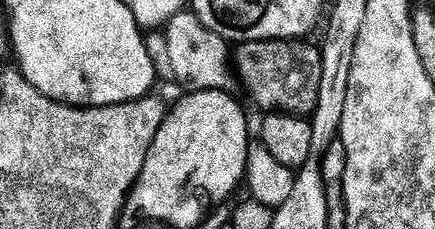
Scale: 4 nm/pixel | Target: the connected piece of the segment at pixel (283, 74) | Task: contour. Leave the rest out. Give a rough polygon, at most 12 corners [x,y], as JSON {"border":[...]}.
{"border":[[253,32],[235,62],[261,102],[321,81],[320,49]]}

